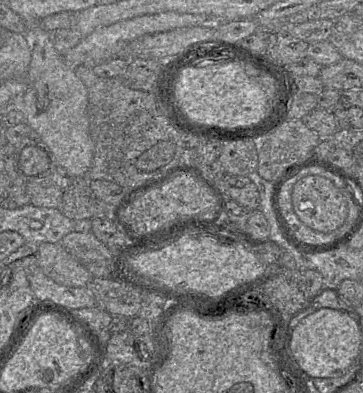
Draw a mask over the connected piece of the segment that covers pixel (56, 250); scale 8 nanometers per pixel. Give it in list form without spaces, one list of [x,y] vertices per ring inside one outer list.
[[[40,243],[36,247],[36,265],[56,283],[69,287],[85,287],[91,280],[90,272],[60,243]]]

